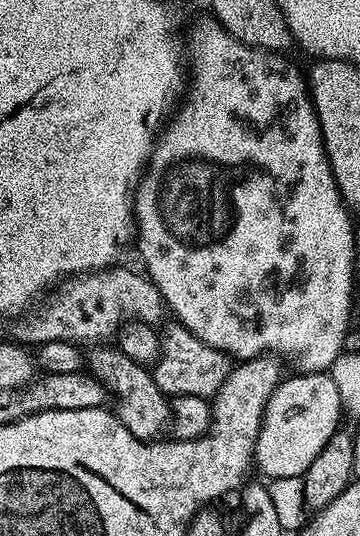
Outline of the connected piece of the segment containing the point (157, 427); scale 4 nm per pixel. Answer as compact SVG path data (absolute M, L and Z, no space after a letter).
M100 345L91 351L93 353L88 357L90 373L104 384L115 398L116 395L120 398L116 407L114 406L114 414L119 422L124 424L136 439L144 442L154 441L163 436L160 434L164 430L167 432L172 423L171 404L167 396L158 389L151 372L143 364L130 359L119 346Z

